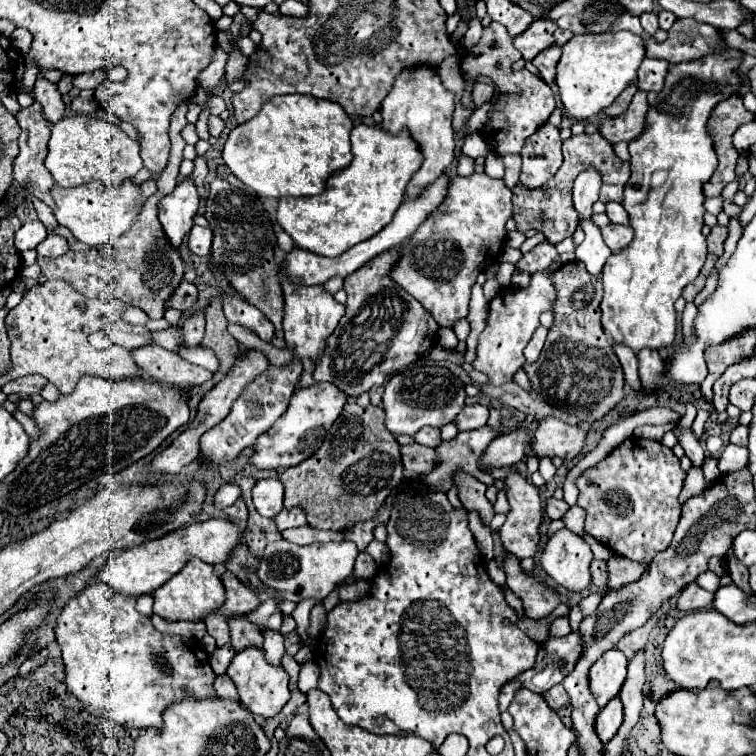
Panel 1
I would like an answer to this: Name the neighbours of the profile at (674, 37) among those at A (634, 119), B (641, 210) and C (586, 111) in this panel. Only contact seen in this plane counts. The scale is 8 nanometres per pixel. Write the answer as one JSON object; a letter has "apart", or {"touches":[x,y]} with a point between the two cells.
{"A":"apart","B":{"touches":[699,57]},"C":{"touches":[635,34]}}

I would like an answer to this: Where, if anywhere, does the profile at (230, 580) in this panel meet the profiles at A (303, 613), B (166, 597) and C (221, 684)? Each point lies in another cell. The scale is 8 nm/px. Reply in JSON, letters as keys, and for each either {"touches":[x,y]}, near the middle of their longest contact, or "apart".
{"A":"apart","B":{"touches":[224,594]},"C":"apart"}

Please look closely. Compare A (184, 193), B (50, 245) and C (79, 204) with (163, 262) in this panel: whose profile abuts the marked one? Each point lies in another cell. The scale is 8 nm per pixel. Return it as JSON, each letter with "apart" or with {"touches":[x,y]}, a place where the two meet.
{"A":{"touches":[161,224]},"B":{"touches":[53,257]},"C":{"touches":[121,234]}}

